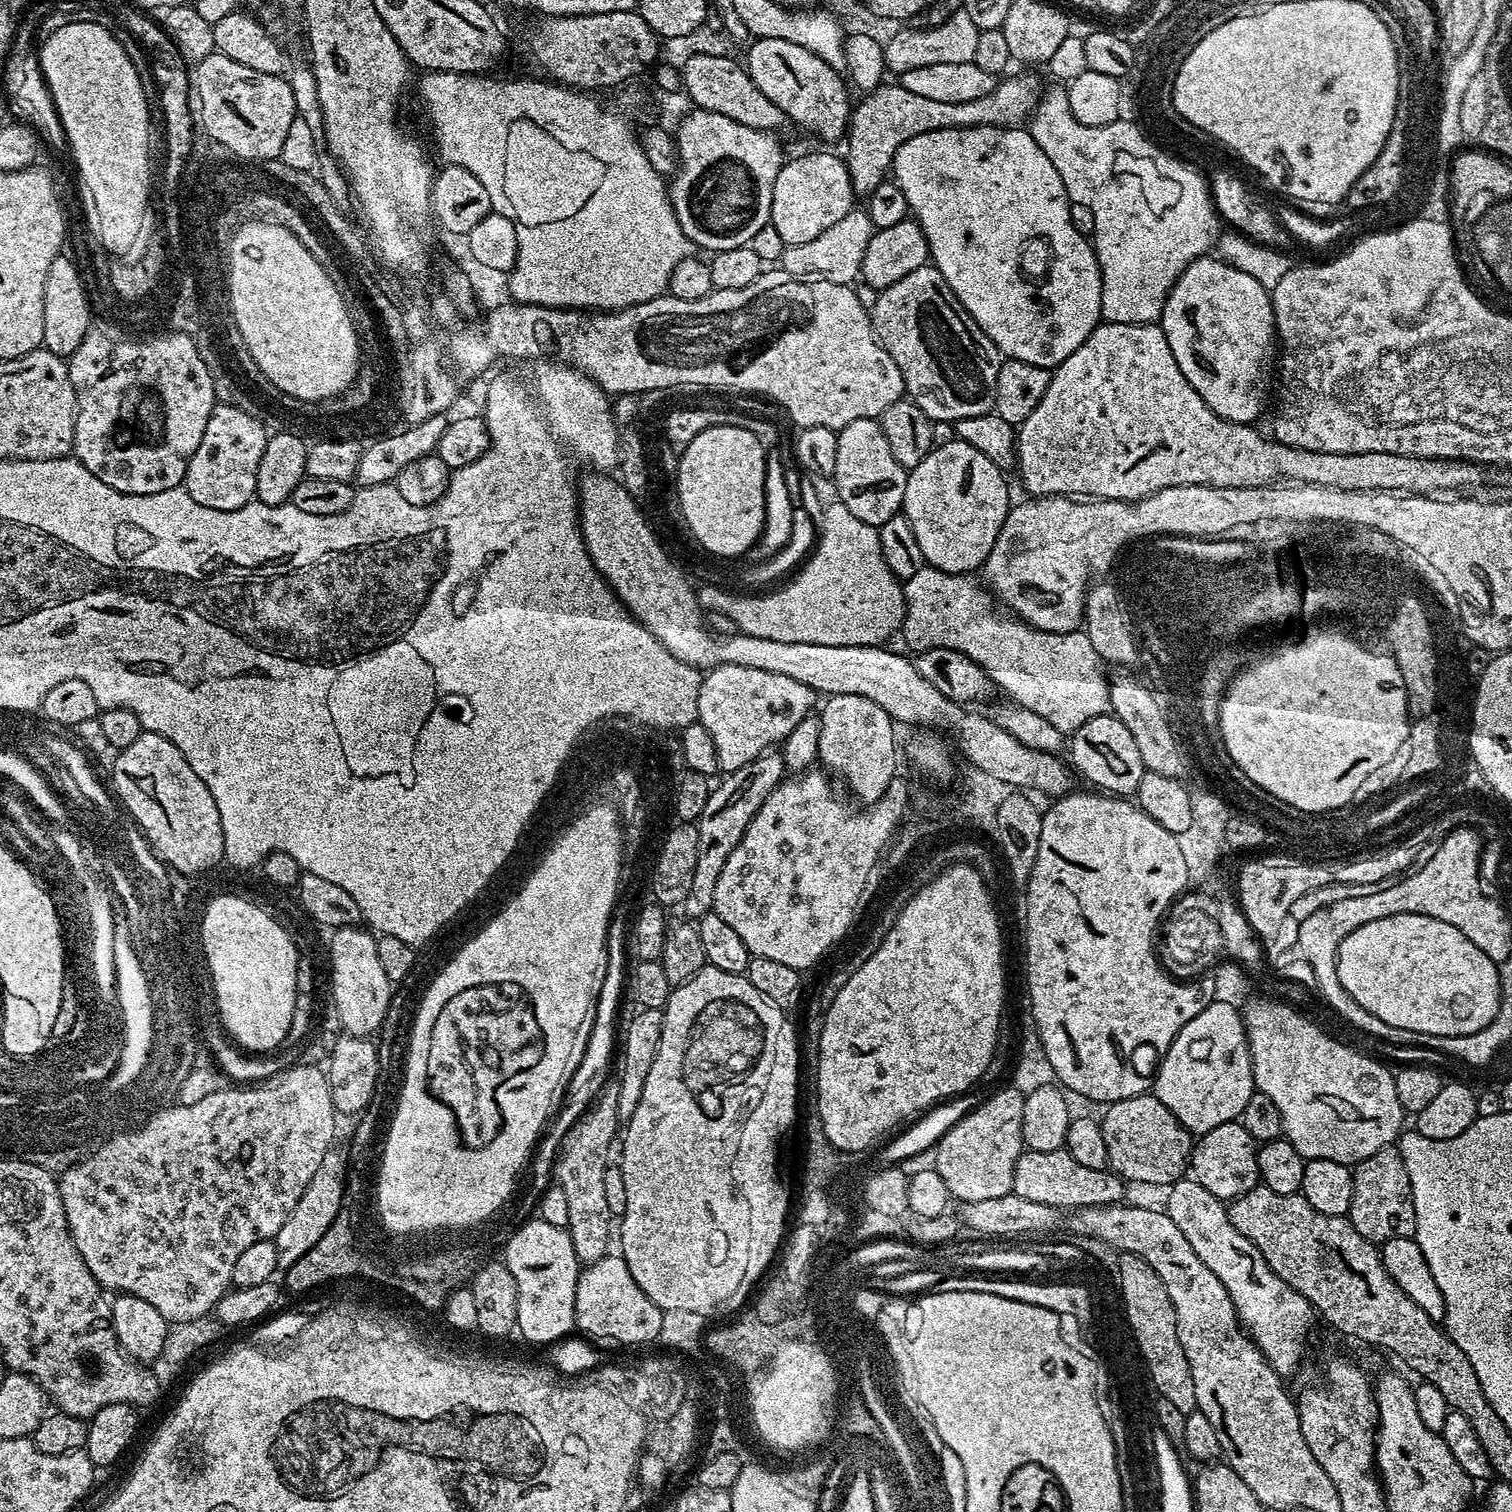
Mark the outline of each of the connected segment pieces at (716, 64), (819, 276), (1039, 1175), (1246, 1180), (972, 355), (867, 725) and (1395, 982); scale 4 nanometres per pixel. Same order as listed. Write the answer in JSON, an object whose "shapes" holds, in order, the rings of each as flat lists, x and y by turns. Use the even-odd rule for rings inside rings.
{"shapes":[[[700,52,690,57,682,67,682,88,685,93,688,91,696,108,734,118,734,122,759,132,776,134,786,124,782,110,778,110,778,106,774,106,774,102,770,102,770,98,766,98,758,86,754,86,747,67,728,56,711,56,708,52]],[[853,210,846,218,834,222,834,226,822,230,818,238,810,242,798,242,785,247,779,267,793,280,813,280,814,282,834,282,851,285,852,279,860,276,862,258,866,254,866,246,870,246,870,238,874,227,867,211]],[[1064,1148,1045,1152,1021,1152,1014,1166,1012,1192,1029,1202,1042,1202,1059,1208,1100,1208,1124,1200,1125,1181,1111,1170,1089,1170]],[[1235,1120,1214,1126,1214,1130,1203,1133,1195,1141,1190,1161,1191,1175,1221,1202,1237,1200,1260,1184,1257,1147,1257,1141,1252,1140,1250,1134,1246,1134,1246,1130]],[[931,263,910,270,906,278,898,278,889,288,879,289,876,305,871,305,872,329,876,338,894,358,894,366,902,372,902,382,907,399,927,414,928,419,958,421,986,415,995,409,994,390,998,382,998,370,1002,366,1002,353,990,342,990,338,970,318,970,314,958,302,954,290,942,278]],[[858,694,830,696,823,701,823,704,818,712,819,763,821,765,824,763,823,767,833,777,841,776,848,783,849,790,854,795,860,796,861,805,867,806,878,802,878,798,886,794,890,782,898,776,896,772,897,725,886,714,886,710,882,710,882,706]],[[1394,914,1390,918,1378,918,1366,922,1366,926,1358,926,1358,930,1354,930,1354,934,1350,934,1340,944,1336,955,1336,973,1338,982,1342,982,1346,994,1350,994,1350,998,1354,998,1358,1006,1364,1007,1390,1026,1402,1030,1436,1036,1465,1036,1490,1026,1500,1009,1500,969,1497,961,1486,958,1486,954,1482,954,1482,950,1478,950,1478,946,1474,946,1474,942,1470,942,1470,938,1462,934,1462,930,1450,926,1450,922,1438,922,1438,918,1430,918,1426,914]]]}

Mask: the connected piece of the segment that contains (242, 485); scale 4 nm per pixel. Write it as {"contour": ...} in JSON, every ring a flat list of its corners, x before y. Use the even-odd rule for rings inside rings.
{"contour":[[217,403,210,414,210,422,206,422,206,434,202,434,202,442,198,442,198,450,188,463,182,487,202,506,210,506,210,510,238,510,242,506,253,503,258,482,258,462,262,462,262,450,266,450,266,442,270,432,258,418,246,414,236,406]]}

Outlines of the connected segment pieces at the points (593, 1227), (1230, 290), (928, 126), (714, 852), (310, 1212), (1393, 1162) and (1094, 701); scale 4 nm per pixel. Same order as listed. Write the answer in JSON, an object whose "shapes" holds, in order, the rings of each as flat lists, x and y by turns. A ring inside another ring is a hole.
{"shapes":[[[614,1088,607,1092,608,1096,598,1096,582,1118,566,1130,566,1138,562,1138,560,1149,556,1151,554,1184,566,1193,570,1213,567,1229,574,1242,574,1254,584,1266,609,1255,608,1235,614,1232,614,1217,610,1214,610,1205,606,1203,604,1178,610,1167,608,1151,612,1148,612,1139,615,1136,617,1139,622,1124,617,1114,617,1092]],[[1215,255,1199,256,1186,266,1186,270,1176,279,1174,286,1168,291,1168,297,1164,303,1164,309,1162,310,1158,323,1161,330,1166,334,1166,342,1170,342,1170,350,1174,354,1174,362,1178,366,1178,370,1182,370,1182,374,1186,374,1186,382,1190,382,1190,386,1194,386,1194,390,1198,390,1202,402,1206,402,1206,406,1210,406,1210,410,1214,410,1214,414,1218,414,1230,422,1255,425,1257,423,1256,419,1260,416,1260,411,1264,408,1264,399,1267,396,1269,399,1270,396,1268,383,1271,380,1273,383,1274,380,1276,323,1274,322,1272,298,1269,289,1264,288,1262,282,1258,282,1255,278,1250,278,1250,274,1242,274,1242,270,1230,266,1226,261,1217,258]],[[1012,76,1009,80,1004,80,993,87,992,92,986,96,979,96,970,102,934,102,934,98,922,98,922,94,914,94,904,88,903,83,885,82,879,88,867,93,863,97,861,104,857,103,852,110,852,118,848,122,848,131,846,133,846,145,848,144,848,156,846,163,852,191,857,197,867,198,871,192,877,190,880,183,886,180,889,175,892,159,902,146,910,138,914,138,923,132,929,132,935,128,969,128,970,126,994,126,996,128,1011,128,1020,126,1031,117,1036,110,1036,105,1040,102,1042,87,1032,76]],[[779,751,763,752,758,758,746,762,738,770,727,773,720,785,713,787,706,798,706,807,700,819,695,821,698,830,698,862,694,865,694,883,690,886,690,894,686,894,682,905,683,915,696,922,701,916,712,911,714,902,714,886,718,886,718,877,722,874,722,866,726,866,726,858,734,854,734,846,742,842,742,834,746,834,746,826,762,810,762,802,785,779,786,769,783,755]],[[333,1146,322,1158,322,1166,314,1170,314,1178,310,1178,310,1186,298,1198,298,1206,290,1210,290,1218,282,1222,282,1230,276,1235,276,1267,289,1270,324,1234,330,1229,343,1206,345,1180,350,1176,350,1164,344,1161,344,1156]],[[1389,1146,1370,1154,1370,1158,1352,1168,1354,1198,1350,1198,1350,1210,1346,1219,1362,1238,1383,1246,1390,1238,1415,1237,1416,1215,1410,1186,1410,1174,1406,1174,1406,1162,1402,1162,1399,1147]],[[924,565,903,583,905,600,900,638,912,650,911,653,917,654,935,647,964,653,979,664,993,685,997,689,1002,688,1013,703,1033,710,1034,714,1045,718,1046,722,1050,722,1065,736,1076,732,1090,718,1109,713,1109,679,1106,674,1104,676,1103,663,1084,630,1054,634,1038,631,1017,617,1008,614,1002,616,992,610,982,597,974,594,976,584,972,579,965,575,948,575,945,571]]]}

